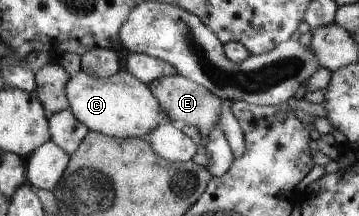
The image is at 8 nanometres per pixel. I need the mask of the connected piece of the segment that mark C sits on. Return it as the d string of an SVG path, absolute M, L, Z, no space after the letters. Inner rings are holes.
M125 69L107 79L99 79L80 70L67 82L66 95L73 115L85 124L88 131L103 132L116 138L143 139L153 133L155 127L171 122L171 117L150 91L150 86Z

